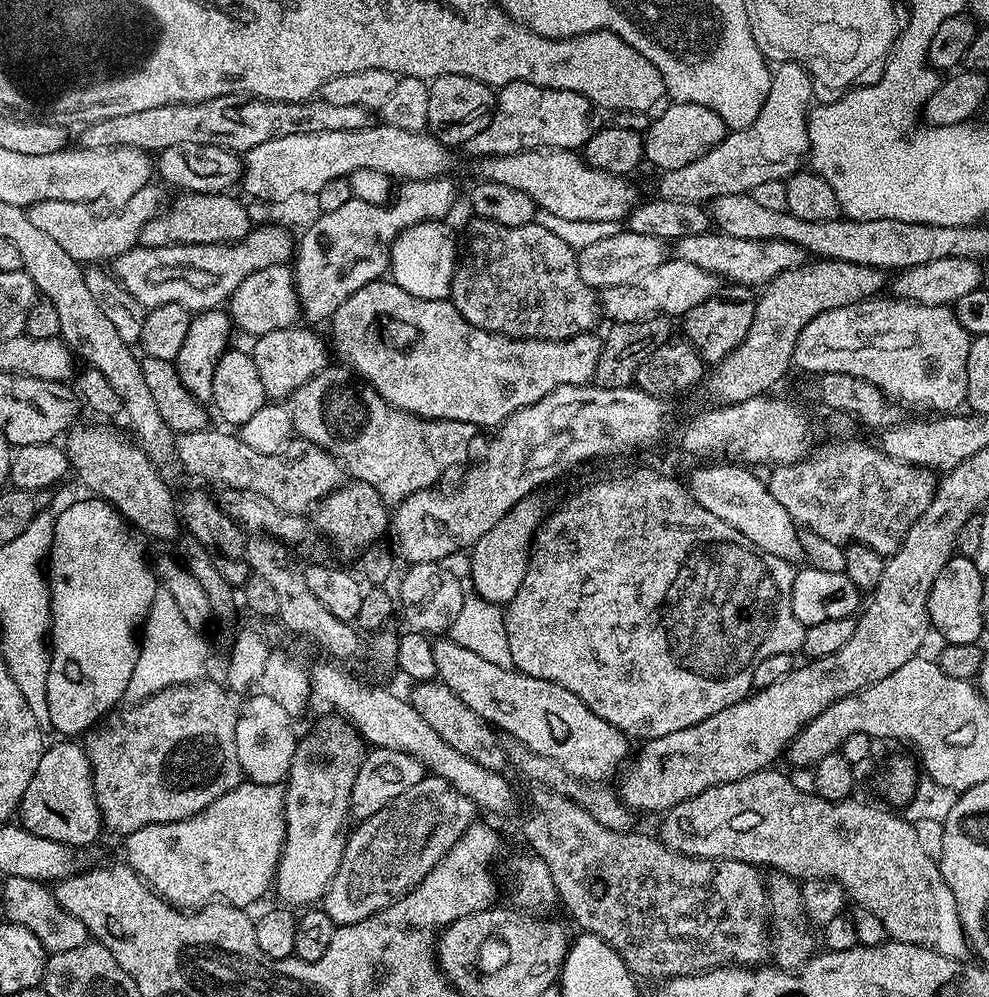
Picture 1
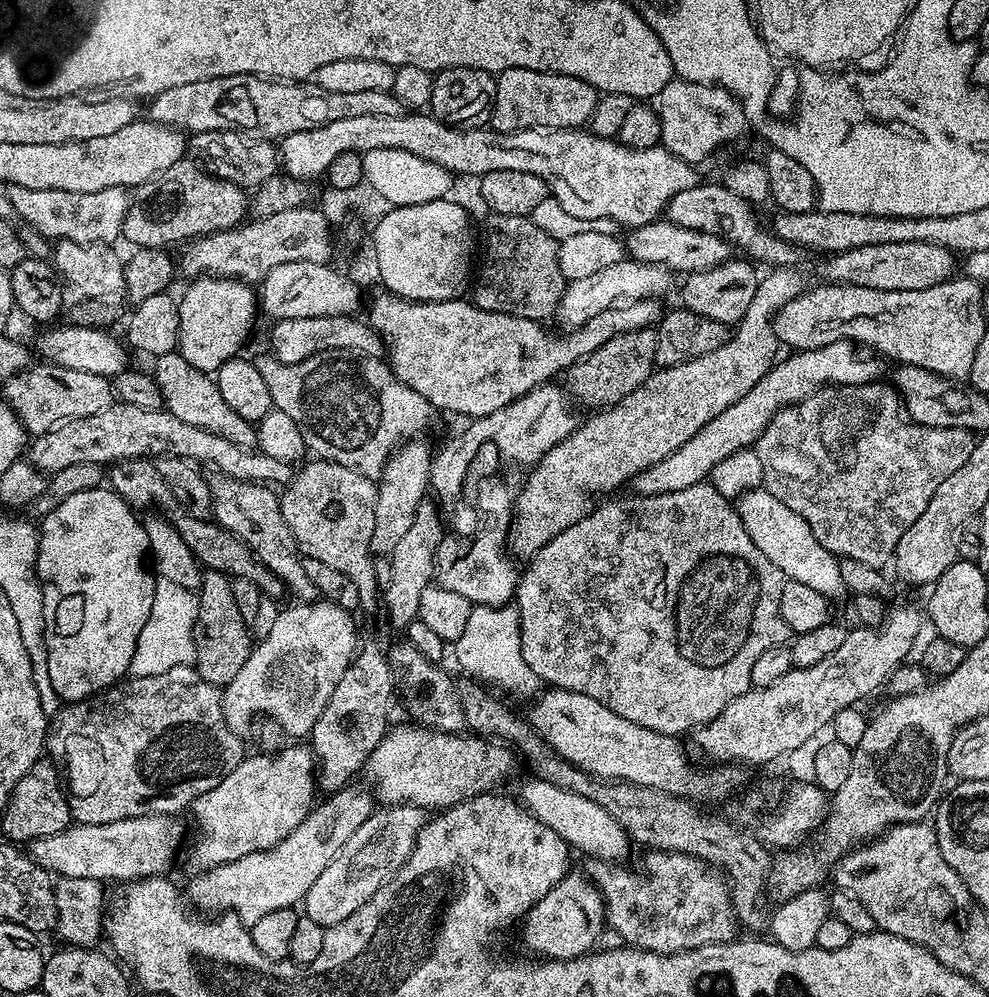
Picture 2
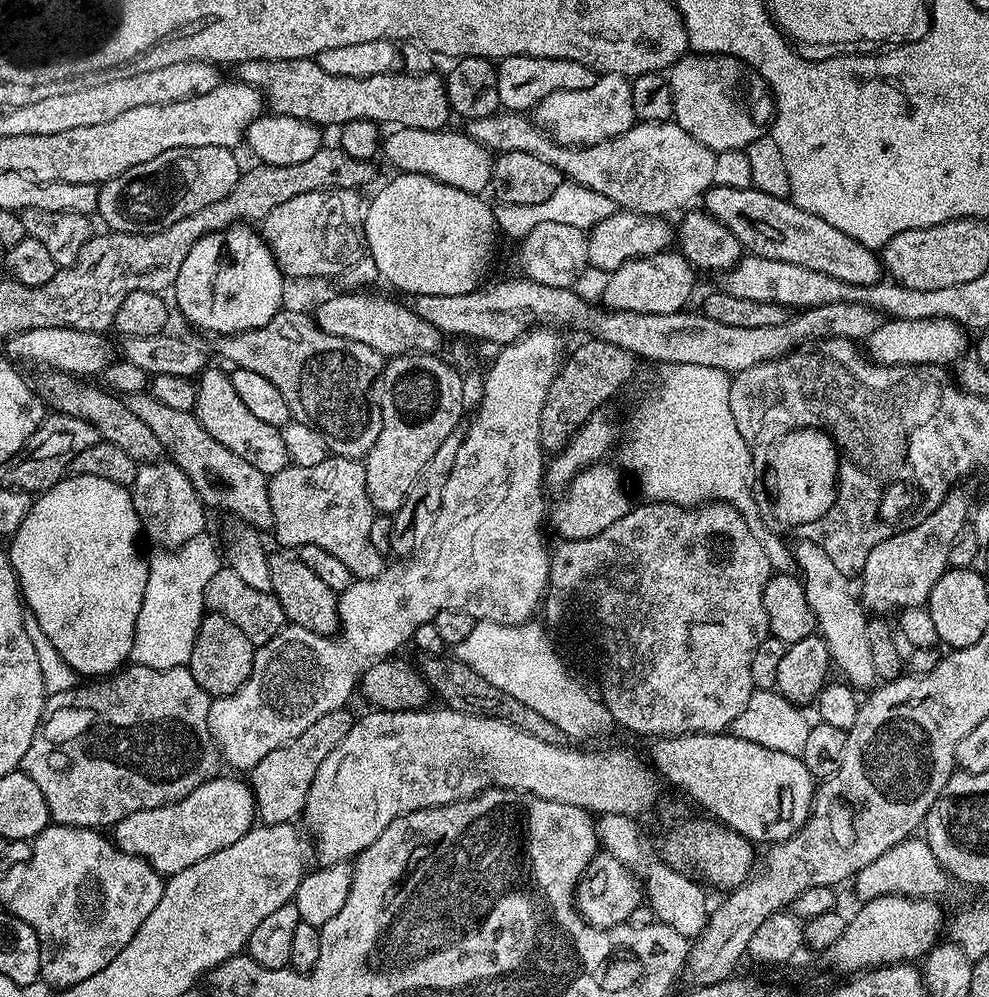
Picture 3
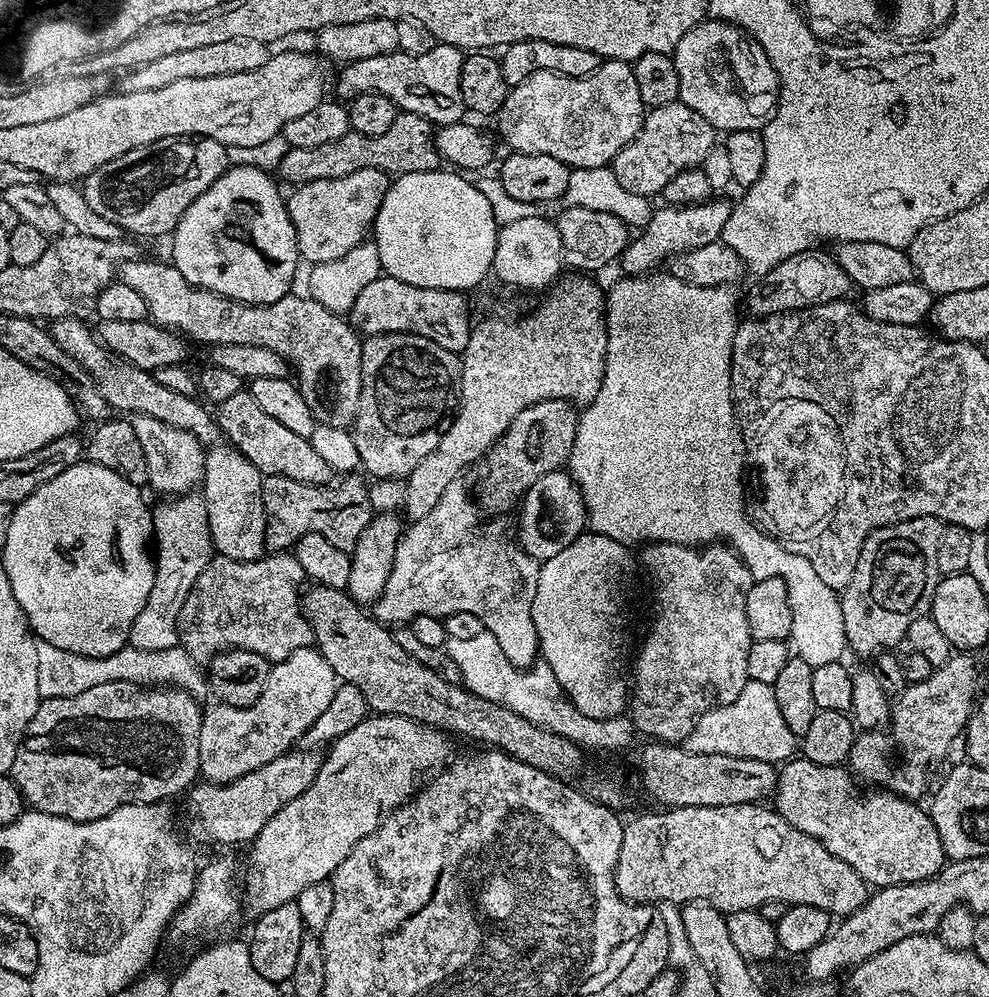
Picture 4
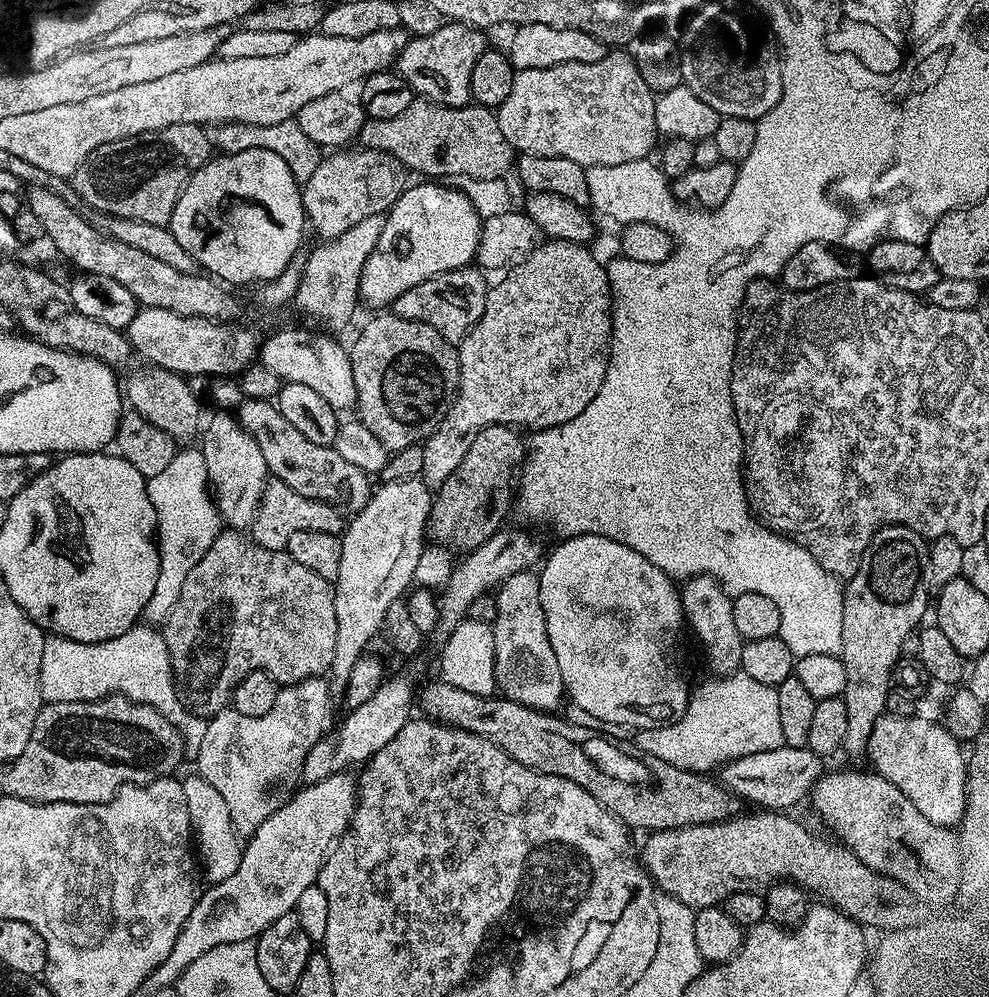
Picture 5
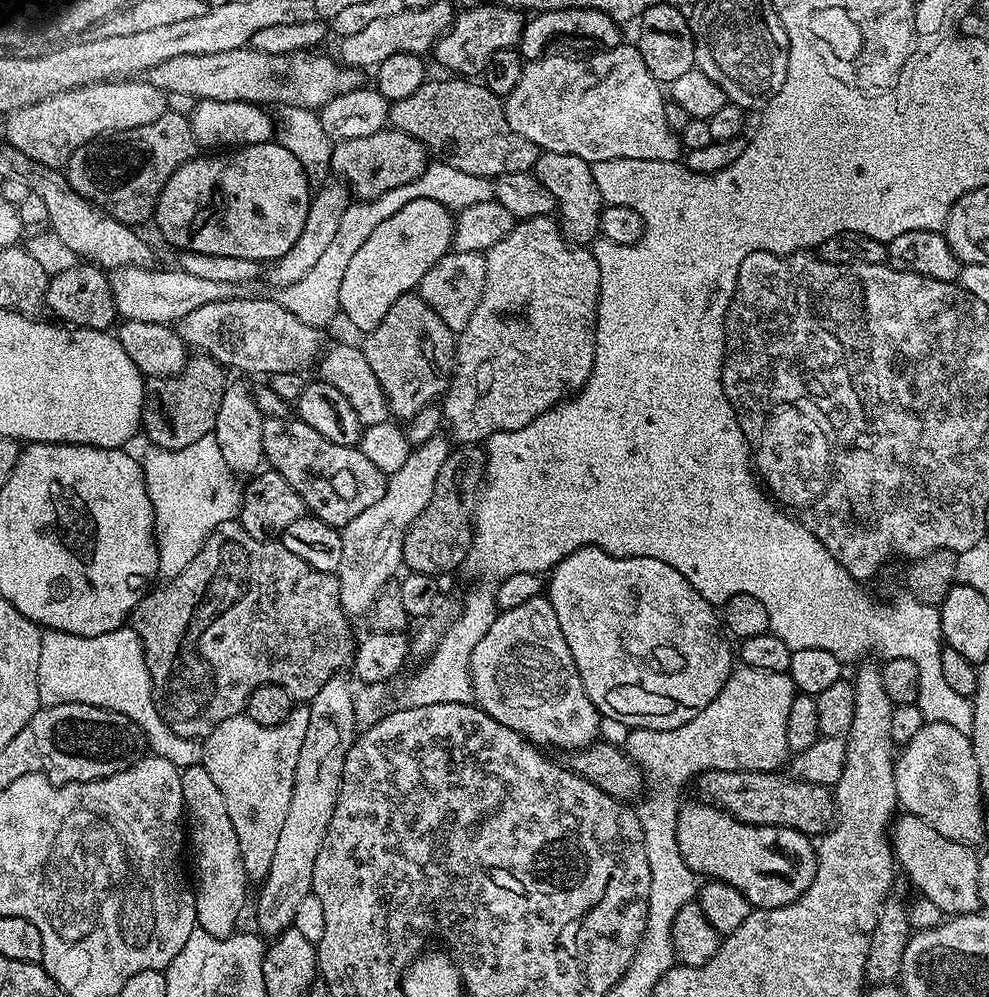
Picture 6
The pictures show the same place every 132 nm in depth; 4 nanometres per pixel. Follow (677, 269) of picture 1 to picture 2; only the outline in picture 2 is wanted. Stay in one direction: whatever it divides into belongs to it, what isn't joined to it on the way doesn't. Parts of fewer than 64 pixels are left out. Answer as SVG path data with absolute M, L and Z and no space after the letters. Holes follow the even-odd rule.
M625 258L614 266L606 266L597 270L587 278L567 281L560 304L556 308L556 316L565 325L565 329L580 328L587 320L602 314L608 308L617 307L623 296L628 296L629 301L651 300L664 298L672 288L673 273L661 264L643 264L631 258Z

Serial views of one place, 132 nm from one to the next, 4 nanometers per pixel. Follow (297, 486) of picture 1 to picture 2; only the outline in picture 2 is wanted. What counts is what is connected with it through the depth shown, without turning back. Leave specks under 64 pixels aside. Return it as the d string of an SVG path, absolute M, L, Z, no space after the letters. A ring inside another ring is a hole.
M119 402L102 410L102 414L90 414L90 418L74 418L56 425L35 437L26 452L32 465L45 474L66 470L66 466L75 466L77 462L111 466L125 457L155 458L167 455L180 456L183 460L193 461L200 466L209 464L221 476L252 480L256 484L284 486L294 475L293 465L278 462L278 458L270 458L259 450L234 446L234 442L226 442L226 438L210 434L210 430L202 430L174 418L174 414L164 408L142 410L142 406L123 405Z

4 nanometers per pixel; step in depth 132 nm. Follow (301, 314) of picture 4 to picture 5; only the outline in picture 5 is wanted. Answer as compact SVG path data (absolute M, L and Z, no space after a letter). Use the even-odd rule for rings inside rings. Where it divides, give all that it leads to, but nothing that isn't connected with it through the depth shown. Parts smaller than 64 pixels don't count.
M31 185L26 200L28 208L39 217L44 226L45 237L53 246L78 269L90 274L101 274L121 282L132 294L137 303L143 307L164 308L183 316L205 316L207 320L223 320L232 322L237 319L240 304L213 277L198 272L176 270L174 266L143 253L112 236L105 235L90 220L86 220L65 196L49 188Z

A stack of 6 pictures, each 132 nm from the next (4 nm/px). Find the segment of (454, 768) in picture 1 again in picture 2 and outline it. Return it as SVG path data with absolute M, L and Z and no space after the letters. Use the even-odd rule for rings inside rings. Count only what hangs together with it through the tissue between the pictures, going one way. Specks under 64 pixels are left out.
M528 778L520 788L518 799L534 818L552 830L568 843L569 849L585 852L585 857L606 860L609 862L627 861L630 837L625 828L598 802L590 798L582 798L582 794L574 794L570 790L562 790L562 786L550 786L550 782Z

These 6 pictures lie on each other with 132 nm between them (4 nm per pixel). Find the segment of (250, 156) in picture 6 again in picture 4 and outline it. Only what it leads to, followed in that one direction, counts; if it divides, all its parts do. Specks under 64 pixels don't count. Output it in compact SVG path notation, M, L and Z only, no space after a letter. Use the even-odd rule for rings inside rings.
M254 165L229 166L189 208L171 233L171 263L195 287L208 288L214 294L237 300L243 304L269 304L278 302L293 291L296 263L301 263L300 247L296 244L296 231L288 213L285 197L280 197L281 185L268 177L269 173Z

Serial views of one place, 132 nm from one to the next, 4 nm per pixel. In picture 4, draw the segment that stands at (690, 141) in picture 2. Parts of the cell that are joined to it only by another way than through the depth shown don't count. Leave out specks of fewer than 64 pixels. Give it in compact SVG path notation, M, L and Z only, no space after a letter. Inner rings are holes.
M715 18L701 20L686 34L682 34L682 42L678 42L674 59L678 70L680 103L690 106L690 110L698 110L706 122L716 127L717 133L763 129L766 121L775 113L772 111L776 108L776 99L782 96L778 74L770 58L766 58L766 50L762 50L760 43L737 24Z

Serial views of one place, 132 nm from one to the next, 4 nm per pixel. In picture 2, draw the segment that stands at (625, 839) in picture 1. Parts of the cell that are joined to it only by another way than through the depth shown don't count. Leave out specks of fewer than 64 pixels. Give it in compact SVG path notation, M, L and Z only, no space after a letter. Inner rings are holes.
M655 850L647 853L648 857L644 860L644 876L639 876L636 872L631 872L630 869L624 868L623 863L609 862L606 860L598 860L595 858L587 861L588 865L582 868L583 875L587 876L589 880L595 884L596 889L600 892L600 895L604 898L604 907L606 909L606 924L609 929L613 928L618 935L621 936L625 945L641 948L647 952L657 952L663 956L669 956L675 952L689 952L695 948L701 948L702 946L710 946L711 944L725 944L731 940L737 939L738 921L736 919L736 907L732 905L732 890L729 881L726 879L723 871L718 868L713 868L705 860L699 860L694 858L690 854L682 854L681 852L657 852Z

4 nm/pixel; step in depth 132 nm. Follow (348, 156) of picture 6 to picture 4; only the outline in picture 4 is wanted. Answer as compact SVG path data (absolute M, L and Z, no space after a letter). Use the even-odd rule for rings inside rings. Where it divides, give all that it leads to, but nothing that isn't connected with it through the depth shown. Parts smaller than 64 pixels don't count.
M377 168L354 170L354 174L346 174L342 178L322 178L314 182L306 182L295 189L291 197L287 197L288 213L296 231L296 244L300 247L301 257L309 265L322 262L334 262L334 258L342 258L342 254L350 254L354 246L365 243L367 234L375 225L376 215L388 193L389 173Z

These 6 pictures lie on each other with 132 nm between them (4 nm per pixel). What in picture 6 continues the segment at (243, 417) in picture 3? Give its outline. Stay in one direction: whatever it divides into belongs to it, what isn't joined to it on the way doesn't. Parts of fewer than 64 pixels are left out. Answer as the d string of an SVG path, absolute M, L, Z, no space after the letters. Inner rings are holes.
M291 415L286 418L267 418L262 426L262 450L267 467L282 474L302 498L305 509L322 522L343 529L362 510L370 510L388 485L388 476L356 446L338 446L310 430L306 422Z

